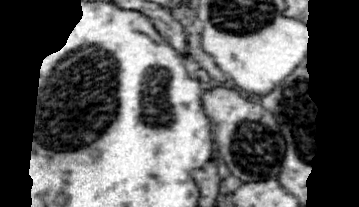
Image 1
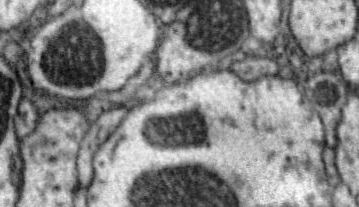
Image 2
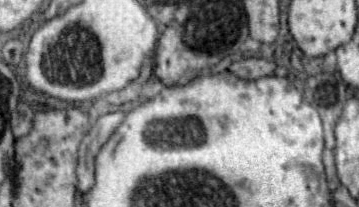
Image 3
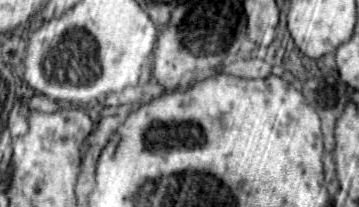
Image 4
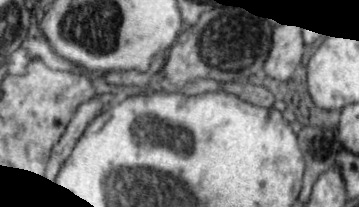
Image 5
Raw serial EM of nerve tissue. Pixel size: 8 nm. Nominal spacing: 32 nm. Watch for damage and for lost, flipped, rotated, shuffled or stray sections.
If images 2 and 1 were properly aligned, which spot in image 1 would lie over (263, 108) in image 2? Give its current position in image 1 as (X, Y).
(166, 186)

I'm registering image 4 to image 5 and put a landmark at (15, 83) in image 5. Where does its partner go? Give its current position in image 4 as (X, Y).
(18, 141)

